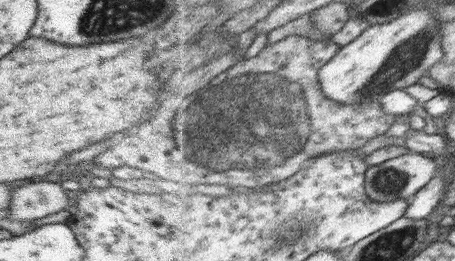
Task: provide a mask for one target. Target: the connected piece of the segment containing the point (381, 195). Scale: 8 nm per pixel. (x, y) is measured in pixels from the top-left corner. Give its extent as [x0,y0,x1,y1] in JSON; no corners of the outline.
[366,152,438,201]

